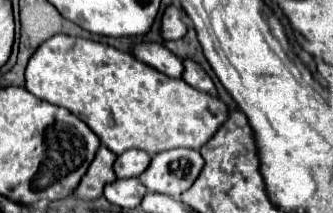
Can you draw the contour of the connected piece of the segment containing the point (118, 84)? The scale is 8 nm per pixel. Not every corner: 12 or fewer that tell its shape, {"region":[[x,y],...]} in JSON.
{"region":[[57,35],[29,93],[115,155],[201,149],[221,99],[131,53]]}

